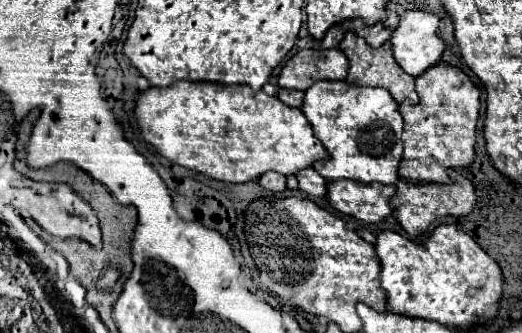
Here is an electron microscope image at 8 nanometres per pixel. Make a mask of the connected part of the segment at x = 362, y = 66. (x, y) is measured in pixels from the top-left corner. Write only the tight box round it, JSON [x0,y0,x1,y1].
[339,32,419,104]

